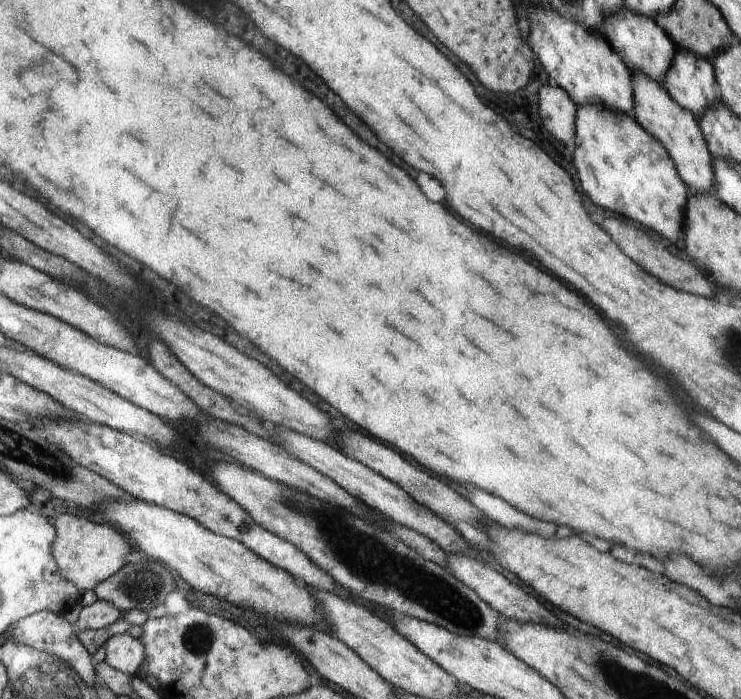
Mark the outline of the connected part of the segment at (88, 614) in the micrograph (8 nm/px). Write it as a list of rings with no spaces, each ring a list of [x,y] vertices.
[[[99,600],[84,608],[77,626],[80,630],[102,630],[116,624],[123,615],[123,610],[116,603]]]

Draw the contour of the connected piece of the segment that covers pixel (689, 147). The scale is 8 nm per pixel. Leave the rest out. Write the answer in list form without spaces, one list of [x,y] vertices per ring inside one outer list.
[[[636,73],[633,78],[636,103],[633,106],[632,116],[651,135],[654,135],[670,152],[677,171],[682,180],[690,184],[695,193],[713,192],[716,181],[713,179],[713,155],[709,151],[708,142],[701,131],[700,121],[686,107],[679,105],[670,92],[666,90],[662,82],[655,81],[646,73]]]

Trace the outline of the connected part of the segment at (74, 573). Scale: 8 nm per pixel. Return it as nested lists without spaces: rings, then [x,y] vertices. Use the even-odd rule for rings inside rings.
[[[68,512],[64,516],[60,516],[60,520],[56,520],[60,538],[57,538],[55,543],[55,555],[57,556],[58,564],[61,566],[61,571],[67,580],[74,581],[83,592],[86,590],[96,590],[100,584],[117,575],[127,564],[126,558],[132,552],[133,542],[130,538],[112,526],[110,522],[92,522],[86,516],[78,516],[74,512]]]

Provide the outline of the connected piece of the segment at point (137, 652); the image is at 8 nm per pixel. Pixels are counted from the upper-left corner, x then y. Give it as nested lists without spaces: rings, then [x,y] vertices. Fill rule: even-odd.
[[[126,632],[114,635],[106,644],[106,659],[118,670],[137,676],[147,660],[147,646]]]

